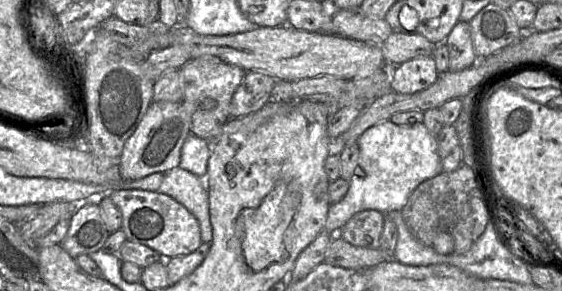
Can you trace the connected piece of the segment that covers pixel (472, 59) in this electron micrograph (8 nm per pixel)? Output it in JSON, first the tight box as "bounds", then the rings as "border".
{"bounds":[444,21,477,71],"border":[[[458,21],[444,43],[449,52],[448,71],[460,71],[477,62],[469,22]]]}

